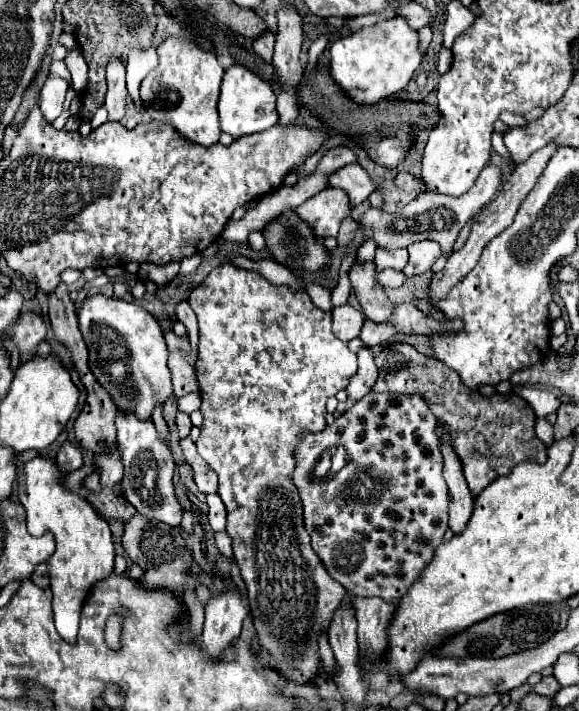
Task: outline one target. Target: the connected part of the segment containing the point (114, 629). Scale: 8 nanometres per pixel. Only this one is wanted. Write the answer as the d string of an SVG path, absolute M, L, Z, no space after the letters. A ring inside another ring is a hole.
M109 618L109 622L107 622L107 644L111 646L111 648L119 648L121 646L121 642L119 642L119 634L121 634L121 622L119 622L119 618Z

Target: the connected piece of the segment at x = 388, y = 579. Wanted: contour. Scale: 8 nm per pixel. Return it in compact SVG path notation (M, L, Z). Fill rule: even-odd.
M369 392L323 432L307 434L297 446L295 458L297 466L293 482L303 500L305 526L311 536L311 546L323 560L327 572L353 596L377 596L387 602L397 602L431 562L435 548L443 542L447 530L447 486L441 474L443 456L439 450L437 418L431 414L427 402L423 402L423 396ZM335 446L345 446L347 464L333 478L313 478L313 470L321 454ZM359 472L367 472L385 482L391 478L391 484L367 502L363 498L351 500L349 486Z

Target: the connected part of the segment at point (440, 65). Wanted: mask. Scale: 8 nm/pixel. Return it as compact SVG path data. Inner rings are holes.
M443 46L443 48L439 50L439 60L437 60L437 72L439 72L439 74L445 74L445 72L449 70L449 66L451 66L451 50Z

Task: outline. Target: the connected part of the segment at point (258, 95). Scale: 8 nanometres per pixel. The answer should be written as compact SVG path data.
M233 64L225 70L223 84L221 84L221 96L219 96L219 124L221 130L227 132L233 138L241 138L247 134L263 132L267 128L273 128L279 122L279 114L275 108L275 92L271 84L261 80L255 72L241 64Z

